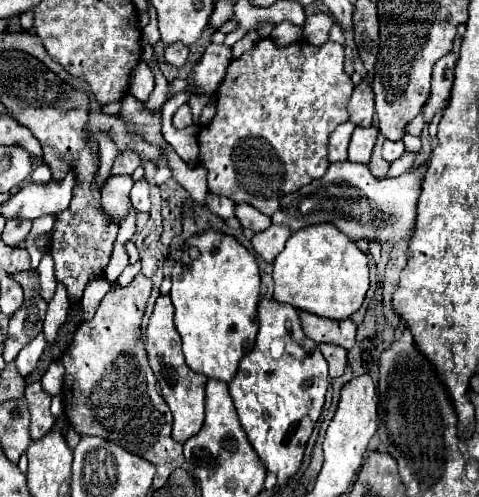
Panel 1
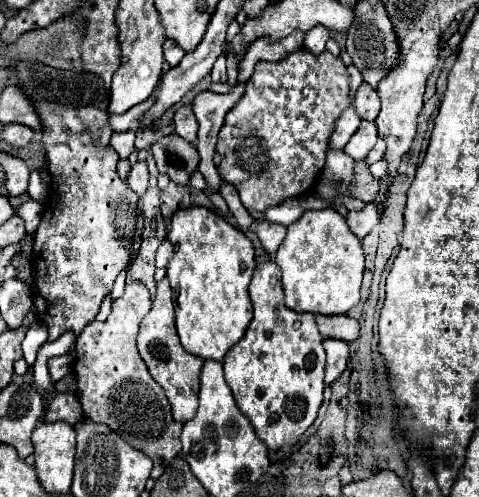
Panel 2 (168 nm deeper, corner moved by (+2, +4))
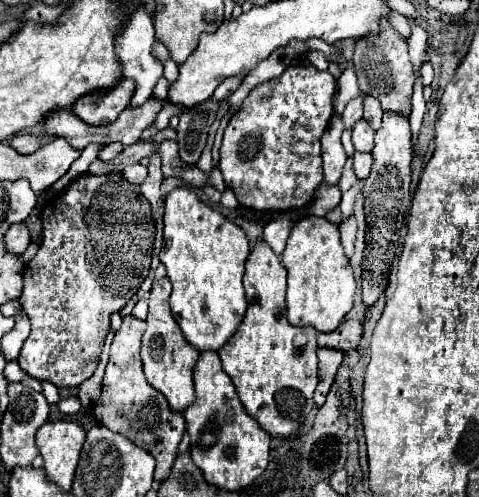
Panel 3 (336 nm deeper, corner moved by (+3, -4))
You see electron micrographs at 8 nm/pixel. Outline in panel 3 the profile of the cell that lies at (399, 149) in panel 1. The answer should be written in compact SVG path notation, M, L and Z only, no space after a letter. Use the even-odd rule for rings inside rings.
M361 152L353 154L353 170L355 170L357 178L367 178L369 176L371 160L373 160L371 154L361 154Z

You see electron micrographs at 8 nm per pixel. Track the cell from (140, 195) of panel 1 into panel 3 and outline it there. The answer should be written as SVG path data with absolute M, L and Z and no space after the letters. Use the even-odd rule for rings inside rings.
M141 164L125 166L125 168L123 168L123 176L125 176L129 182L133 182L133 184L141 184L141 182L145 180L145 176L147 176L147 168L141 166Z

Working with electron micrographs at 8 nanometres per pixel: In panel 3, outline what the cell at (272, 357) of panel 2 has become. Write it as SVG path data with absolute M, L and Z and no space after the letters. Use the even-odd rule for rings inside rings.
M263 240L251 246L245 262L243 286L247 294L247 312L239 330L219 352L223 370L233 380L247 414L255 416L271 436L289 436L303 424L305 416L315 406L313 392L319 382L317 332L311 326L299 328L289 324L285 304L287 270L283 268L281 258ZM299 332L305 332L309 338L305 348L293 346L293 338Z

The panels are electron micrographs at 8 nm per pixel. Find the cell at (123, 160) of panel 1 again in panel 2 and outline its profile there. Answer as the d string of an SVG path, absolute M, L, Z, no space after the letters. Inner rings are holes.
M128 130L128 132L122 132L122 134L112 134L112 140L110 140L110 146L120 154L122 160L128 160L128 156L134 152L134 132Z

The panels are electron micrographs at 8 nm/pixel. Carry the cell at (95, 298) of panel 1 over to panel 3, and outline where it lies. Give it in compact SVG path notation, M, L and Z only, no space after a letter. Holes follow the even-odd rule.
M65 398L65 400L61 400L59 402L59 410L63 412L63 414L69 414L69 416L73 416L73 414L77 414L79 410L81 410L81 402L79 402L79 398Z

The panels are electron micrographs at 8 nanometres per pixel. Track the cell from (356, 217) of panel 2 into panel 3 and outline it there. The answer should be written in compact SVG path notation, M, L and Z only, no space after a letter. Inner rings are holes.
M351 216L343 226L339 226L339 230L341 230L341 240L343 240L345 256L349 258L353 254L353 242L355 242L355 232L357 232L355 218Z

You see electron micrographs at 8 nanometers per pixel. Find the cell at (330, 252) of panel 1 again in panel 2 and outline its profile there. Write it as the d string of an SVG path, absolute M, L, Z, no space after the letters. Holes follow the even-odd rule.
M334 208L324 210L310 210L300 220L288 226L288 234L280 244L274 262L282 270L282 288L284 288L284 302L288 308L296 312L312 312L312 314L346 314L352 306L360 302L360 284L364 276L364 252L358 236L346 224L346 218L340 216Z

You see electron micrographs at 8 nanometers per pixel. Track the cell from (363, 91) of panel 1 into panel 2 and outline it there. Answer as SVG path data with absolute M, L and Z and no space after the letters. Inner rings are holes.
M362 82L362 86L356 90L352 106L354 106L354 110L358 110L358 116L362 120L376 120L376 116L380 112L380 96L370 84Z

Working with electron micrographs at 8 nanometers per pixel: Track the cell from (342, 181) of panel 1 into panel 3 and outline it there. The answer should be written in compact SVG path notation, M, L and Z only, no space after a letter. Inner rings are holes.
M335 114L329 122L329 128L325 130L325 136L321 136L321 158L323 158L323 180L329 186L337 186L341 178L343 164L347 160L347 154L341 144L341 132L345 126L341 124L341 114Z

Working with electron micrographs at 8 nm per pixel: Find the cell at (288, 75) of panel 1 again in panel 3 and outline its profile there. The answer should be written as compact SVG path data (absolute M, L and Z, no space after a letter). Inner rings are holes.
M313 64L287 66L281 76L267 80L249 92L241 108L229 120L219 148L219 170L241 206L255 212L285 212L301 210L311 202L313 192L323 182L319 138L333 116L333 96L335 78L329 72L319 72Z

